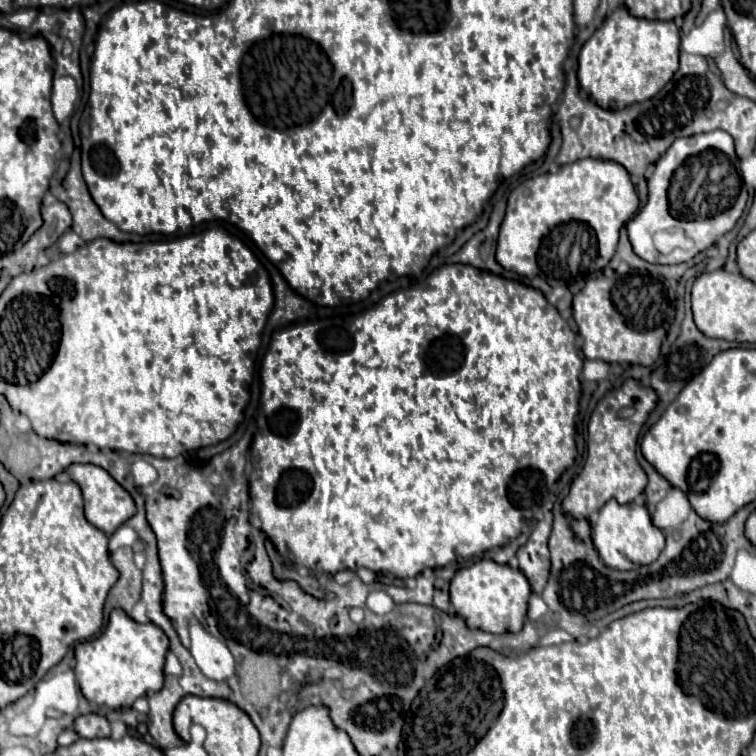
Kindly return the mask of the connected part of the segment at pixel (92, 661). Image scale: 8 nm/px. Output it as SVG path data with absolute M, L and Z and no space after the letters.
M112 610L108 626L104 628L104 632L92 640L80 642L74 650L76 654L76 680L80 684L82 694L86 696L88 702L96 704L96 706L108 706L110 710L122 710L122 708L132 708L132 704L142 698L148 696L152 692L158 692L162 688L164 682L164 656L168 652L168 636L152 622L148 624L138 624L132 618L126 616L126 612L120 610Z

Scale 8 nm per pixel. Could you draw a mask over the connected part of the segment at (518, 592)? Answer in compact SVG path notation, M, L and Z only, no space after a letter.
M480 560L468 568L458 570L450 584L450 602L454 612L466 620L468 628L478 628L490 634L520 632L530 594L530 584L520 570L512 570L510 566L496 564L492 560Z

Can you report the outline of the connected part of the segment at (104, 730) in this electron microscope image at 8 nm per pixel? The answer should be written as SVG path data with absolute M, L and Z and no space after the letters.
M86 714L78 716L72 724L72 730L82 738L104 738L110 736L110 726L104 716L98 714Z

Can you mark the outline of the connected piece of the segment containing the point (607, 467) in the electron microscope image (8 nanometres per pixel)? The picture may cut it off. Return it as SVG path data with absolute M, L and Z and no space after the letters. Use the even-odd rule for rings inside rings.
M626 380L620 390L608 392L598 402L588 422L586 464L582 472L572 480L570 492L562 502L562 514L566 518L590 518L592 512L598 512L610 498L618 500L620 504L628 504L644 492L646 474L636 460L636 440L656 402L656 394L650 388L640 386L636 380ZM622 408L630 408L632 412L626 418L618 418Z

